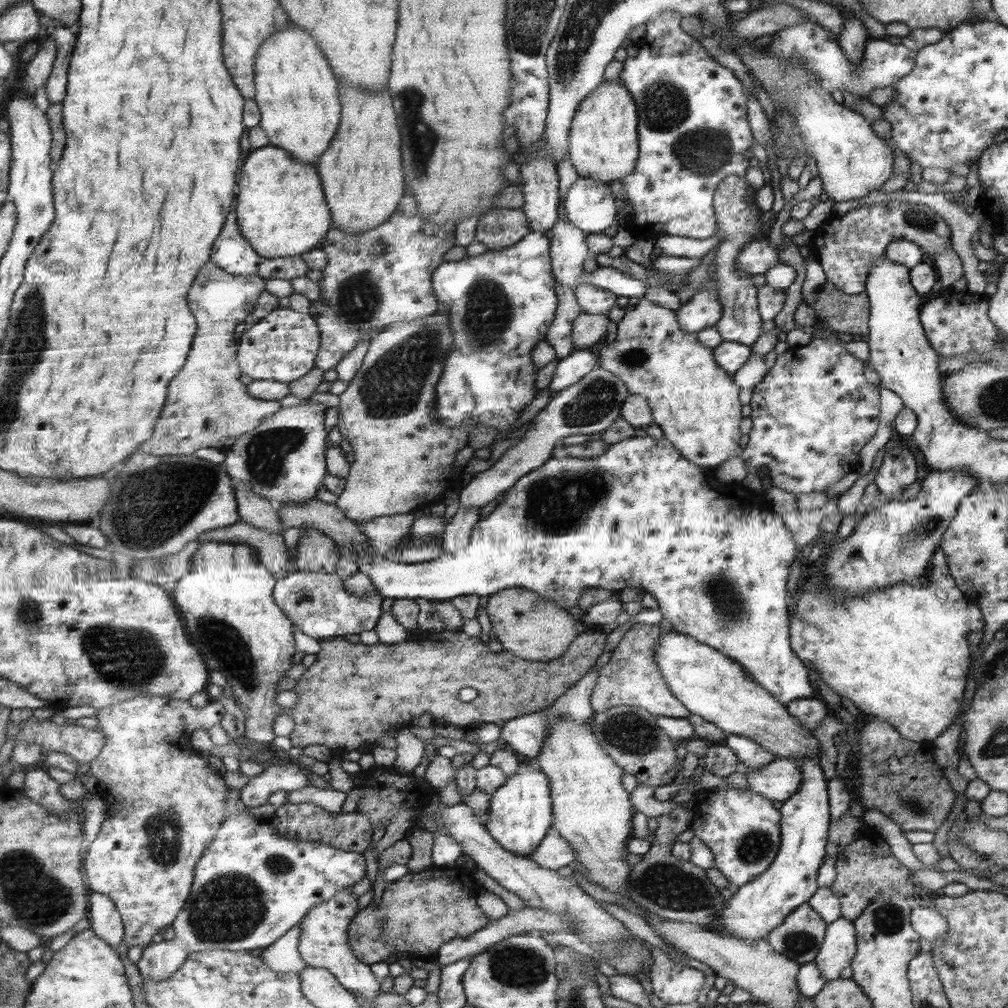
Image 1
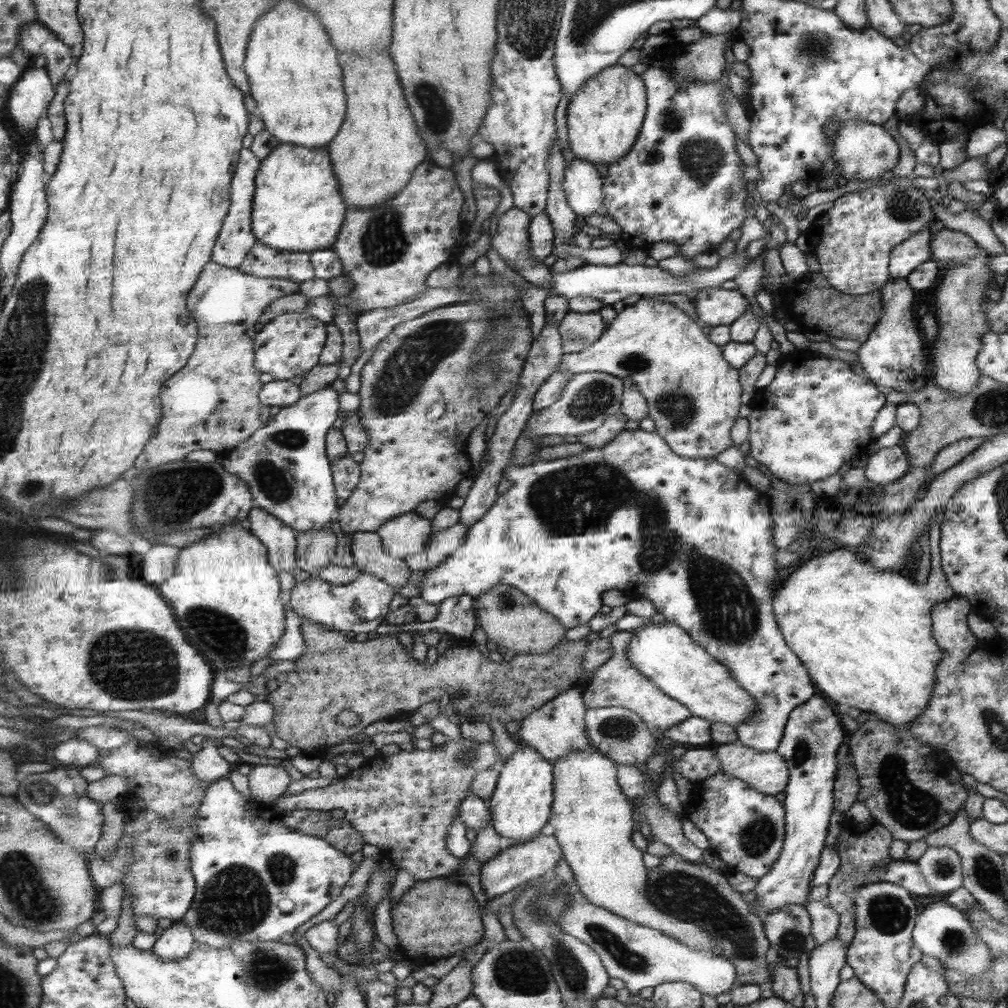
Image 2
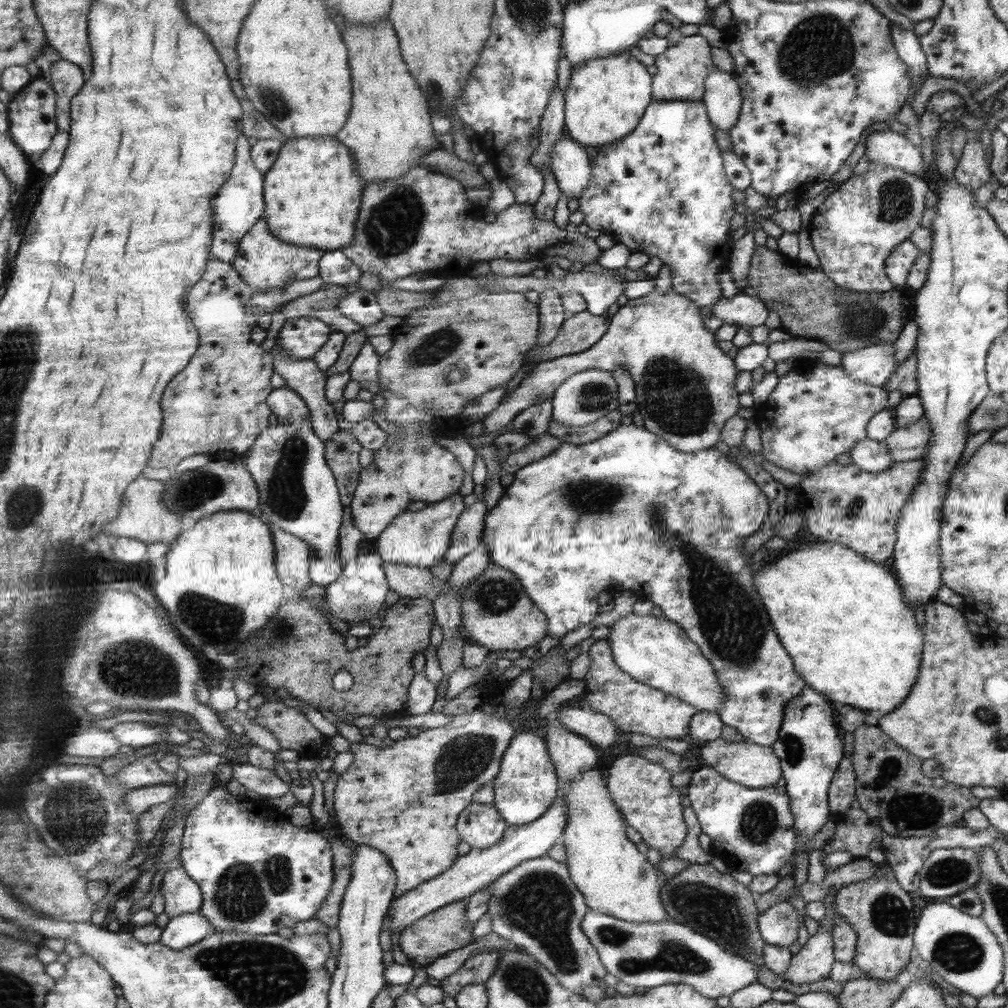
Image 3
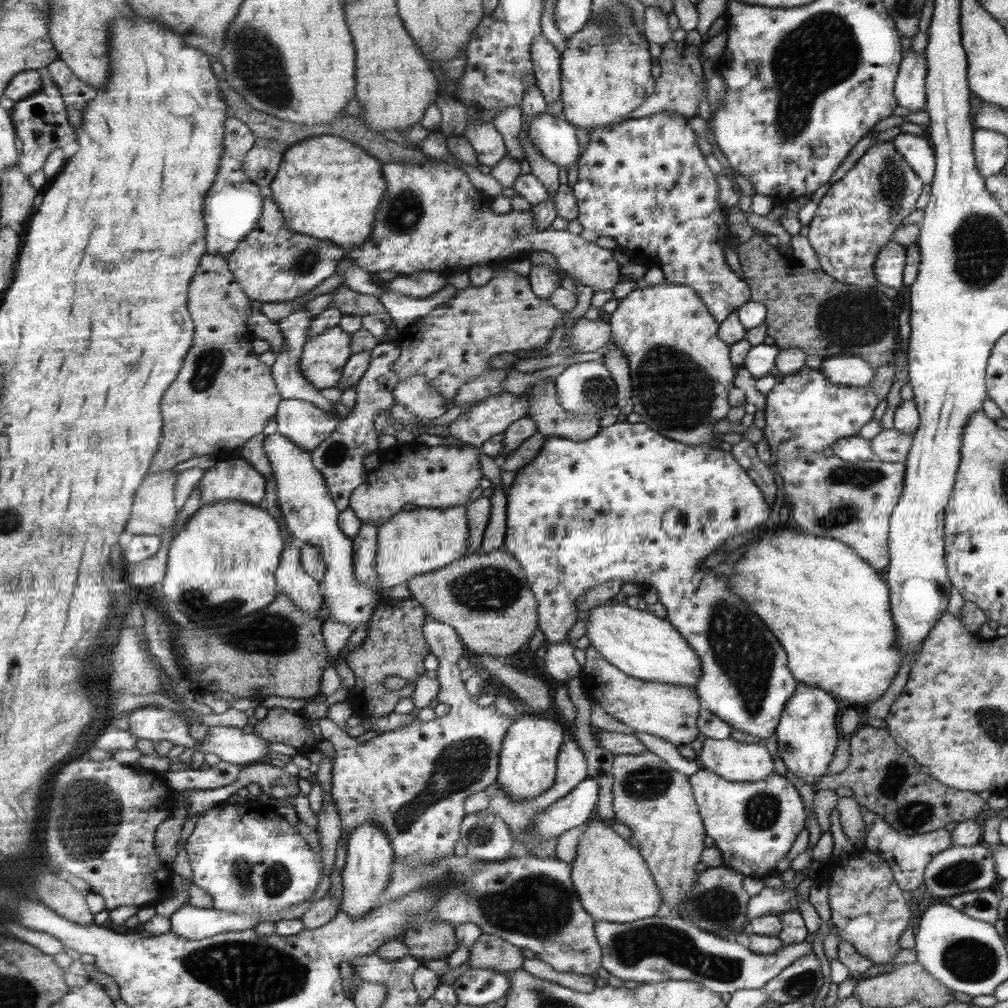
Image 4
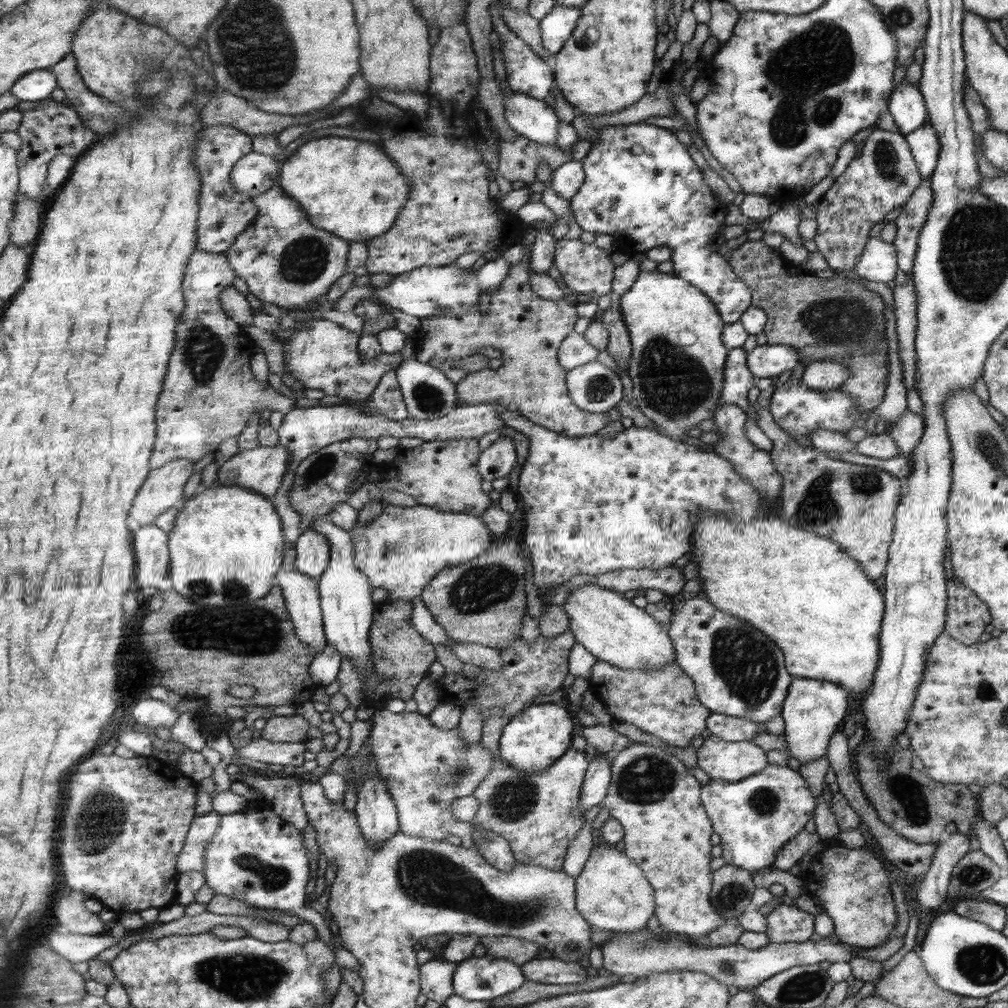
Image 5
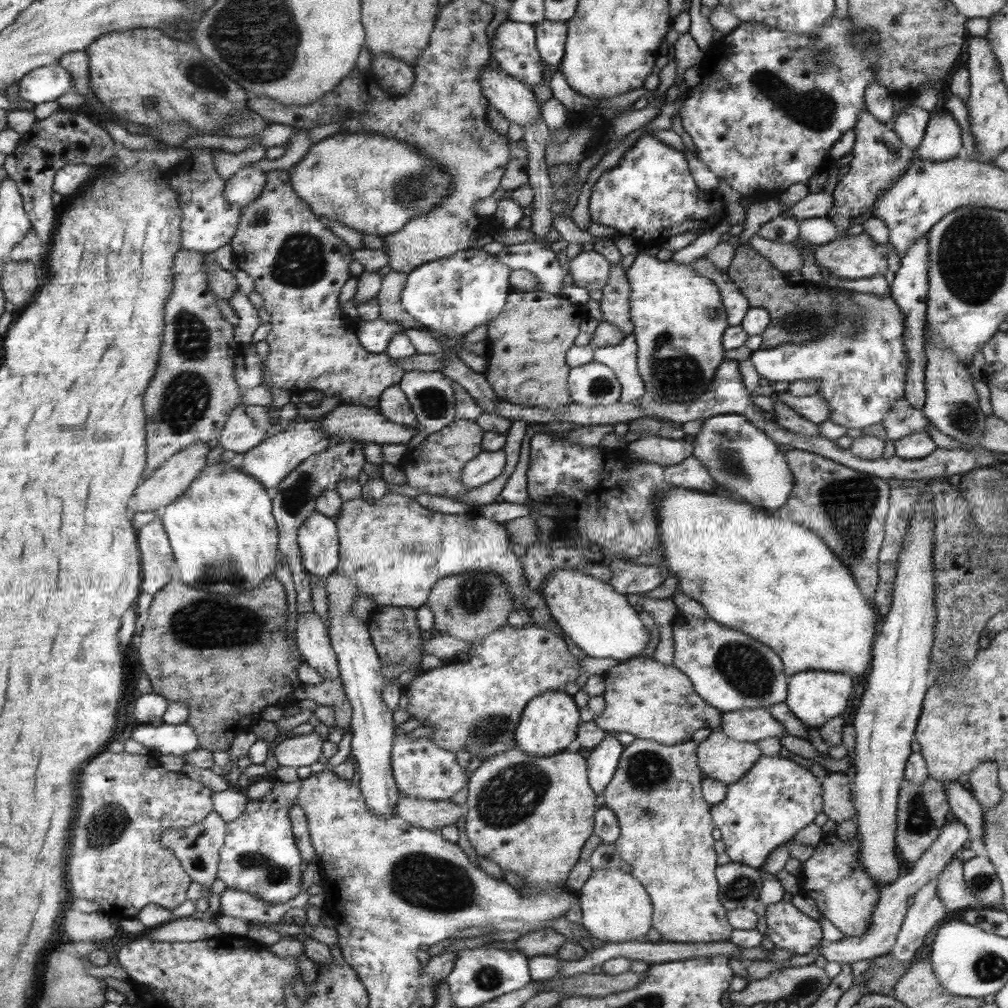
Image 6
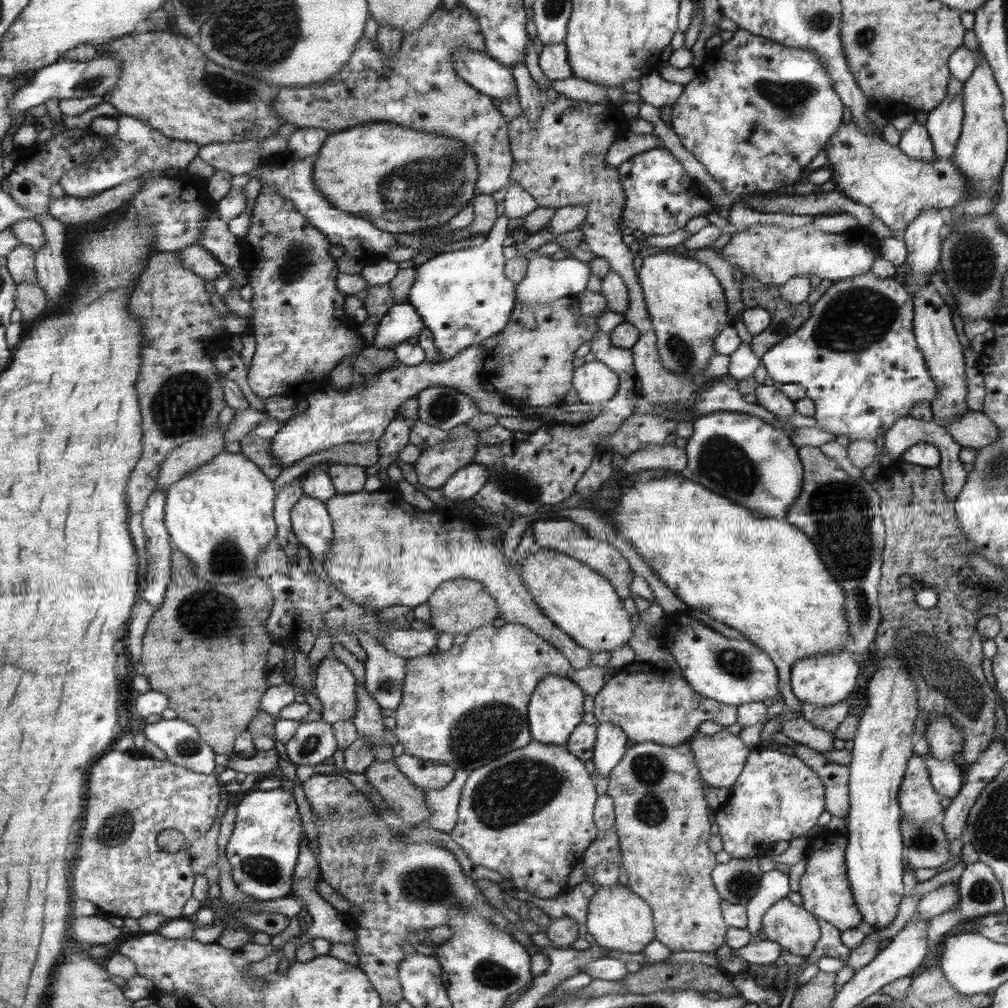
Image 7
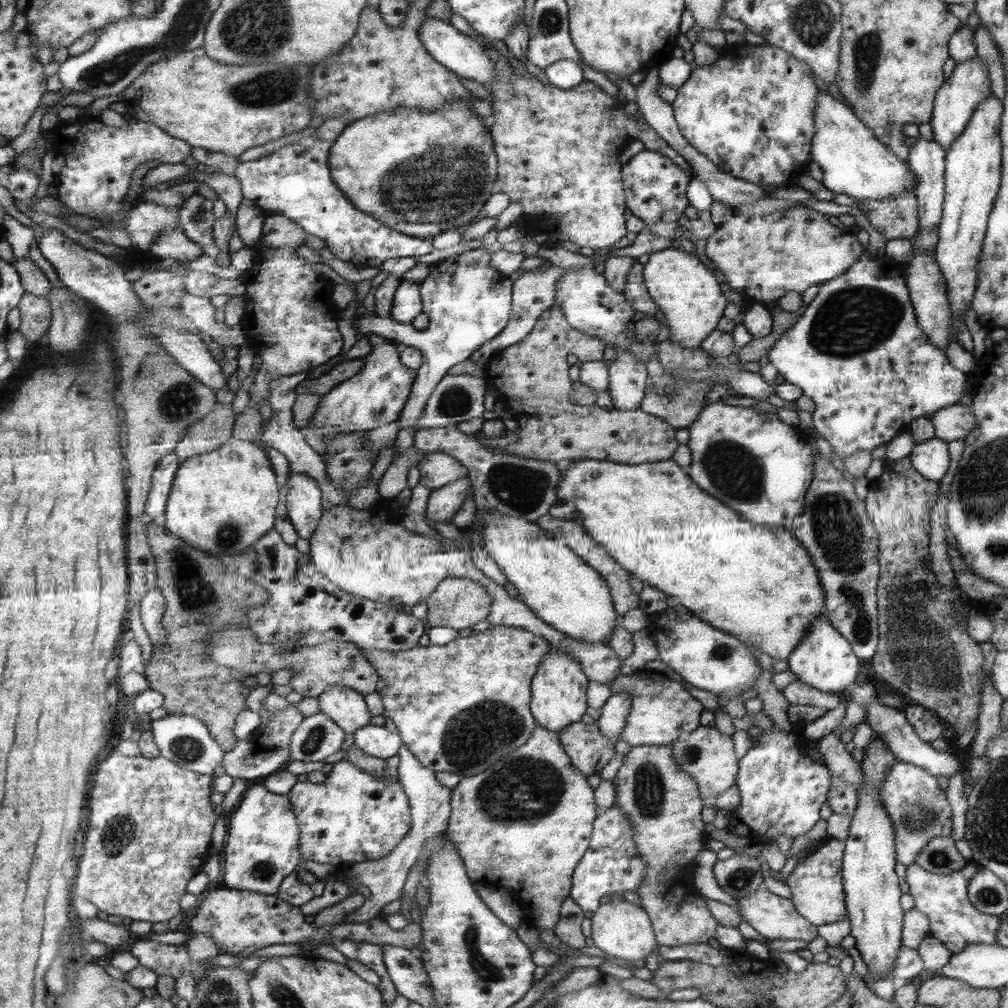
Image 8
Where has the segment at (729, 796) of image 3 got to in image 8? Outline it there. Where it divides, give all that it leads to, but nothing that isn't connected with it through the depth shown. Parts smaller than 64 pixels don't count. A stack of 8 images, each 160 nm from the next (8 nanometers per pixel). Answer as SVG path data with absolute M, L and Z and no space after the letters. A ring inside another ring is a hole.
M792 724L790 730L779 730L773 725L771 730L763 730L759 741L751 746L746 754L739 759L739 772L736 788L739 792L739 808L732 810L732 821L728 832L736 837L745 837L753 840L753 843L760 846L771 845L771 838L783 835L794 839L804 835L813 828L813 825L820 819L819 811L821 804L825 802L825 792L831 782L830 771L826 766L819 766L809 756L803 756L800 751L800 742L803 738L803 726Z

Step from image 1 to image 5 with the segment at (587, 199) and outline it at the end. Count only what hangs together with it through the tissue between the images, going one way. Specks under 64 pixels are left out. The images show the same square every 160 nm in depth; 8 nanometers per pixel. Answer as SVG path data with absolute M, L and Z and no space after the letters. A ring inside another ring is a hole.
M512 92L511 97L504 98L504 118L517 135L531 139L537 144L555 144L559 122L557 122L557 116L553 113L552 107L547 107L547 103Z

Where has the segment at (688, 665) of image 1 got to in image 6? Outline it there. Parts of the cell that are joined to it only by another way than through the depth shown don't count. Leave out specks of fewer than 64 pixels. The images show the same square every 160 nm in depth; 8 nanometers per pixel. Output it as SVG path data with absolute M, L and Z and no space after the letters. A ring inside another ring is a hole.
M556 568L544 578L541 596L558 628L591 658L612 658L620 663L639 657L649 642L649 631L643 626L638 611L626 602L626 596L591 575Z

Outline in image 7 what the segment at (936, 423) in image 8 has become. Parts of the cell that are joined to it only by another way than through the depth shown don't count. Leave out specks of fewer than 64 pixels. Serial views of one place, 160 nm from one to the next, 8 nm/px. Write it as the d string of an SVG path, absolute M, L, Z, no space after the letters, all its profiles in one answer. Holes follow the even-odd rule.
M968 410L963 416L954 418L950 422L943 422L943 426L948 430L951 438L960 446L969 446L975 450L983 448L998 439L1000 435L998 426L981 411Z

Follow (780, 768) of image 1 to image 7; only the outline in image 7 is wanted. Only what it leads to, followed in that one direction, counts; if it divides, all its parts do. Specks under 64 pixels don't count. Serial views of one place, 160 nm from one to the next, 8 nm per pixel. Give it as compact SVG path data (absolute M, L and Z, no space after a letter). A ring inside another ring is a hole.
M724 729L709 736L697 733L687 744L709 787L727 788L737 782L735 778L748 759L749 748L737 738L735 730L729 734L729 729Z

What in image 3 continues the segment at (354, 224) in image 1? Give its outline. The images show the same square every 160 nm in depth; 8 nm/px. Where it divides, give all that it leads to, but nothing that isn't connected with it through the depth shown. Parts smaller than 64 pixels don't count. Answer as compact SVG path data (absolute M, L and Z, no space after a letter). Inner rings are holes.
M389 22L377 26L355 26L343 32L343 44L347 44L347 54L351 54L347 57L351 62L351 108L346 125L334 135L335 140L349 148L356 172L365 184L398 178L418 166L426 154L441 147L432 133L426 100L399 56L399 44Z

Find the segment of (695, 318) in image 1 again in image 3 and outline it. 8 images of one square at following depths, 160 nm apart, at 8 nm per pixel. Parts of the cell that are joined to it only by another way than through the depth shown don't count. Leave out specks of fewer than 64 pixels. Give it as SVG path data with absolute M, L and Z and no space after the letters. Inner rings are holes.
M737 292L731 298L719 297L712 305L713 317L735 327L761 326L765 323L768 308L757 296Z

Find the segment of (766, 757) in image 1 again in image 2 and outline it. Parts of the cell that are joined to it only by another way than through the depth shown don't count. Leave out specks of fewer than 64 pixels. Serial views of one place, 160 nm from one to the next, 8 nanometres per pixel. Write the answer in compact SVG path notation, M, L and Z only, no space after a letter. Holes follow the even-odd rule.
M639 428L634 431L624 430L610 440L606 446L588 448L585 452L581 452L581 455L543 462L536 461L525 467L505 466L501 475L511 481L511 486L505 493L497 496L487 512L466 530L464 544L457 547L457 550L451 552L437 566L419 574L411 573L409 579L419 580L417 582L419 597L431 605L439 606L443 600L453 596L466 595L475 600L496 584L506 584L525 593L525 596L534 601L539 609L551 613L568 629L577 624L585 624L598 613L599 597L603 591L633 590L637 596L641 596L641 599L651 602L656 612L659 612L667 622L679 625L679 628L684 629L693 640L702 645L716 661L725 665L730 675L756 700L758 708L754 714L748 718L747 722L742 722L734 728L736 741L747 748L752 748L755 752L776 752L790 712L799 704L809 700L815 694L815 690L807 678L808 672L802 661L789 650L787 643L781 638L782 634L777 628L777 622L771 610L771 595L775 590L773 582L777 578L777 568L773 560L773 554L775 554L775 545L772 541L774 524L771 520L768 496L751 490L739 476L735 476L715 458L681 458L669 447L663 437L659 436L659 433L646 432Z

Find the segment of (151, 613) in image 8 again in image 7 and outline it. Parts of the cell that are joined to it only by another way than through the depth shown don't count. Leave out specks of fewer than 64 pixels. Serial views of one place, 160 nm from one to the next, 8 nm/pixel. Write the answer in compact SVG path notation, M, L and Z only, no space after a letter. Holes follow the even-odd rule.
M155 489L155 493L150 496L148 505L141 513L143 515L143 531L145 534L146 548L146 587L141 592L142 598L155 610L159 610L165 604L165 593L168 591L172 581L172 556L175 546L173 545L170 532L168 531L165 515L166 515L166 495L167 490Z

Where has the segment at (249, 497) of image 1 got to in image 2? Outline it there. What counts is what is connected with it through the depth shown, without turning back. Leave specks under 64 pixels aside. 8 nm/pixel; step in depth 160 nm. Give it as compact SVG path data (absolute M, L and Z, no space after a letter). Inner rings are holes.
M252 506L250 531L267 548L271 566L276 571L293 570L295 564L295 532L271 513Z

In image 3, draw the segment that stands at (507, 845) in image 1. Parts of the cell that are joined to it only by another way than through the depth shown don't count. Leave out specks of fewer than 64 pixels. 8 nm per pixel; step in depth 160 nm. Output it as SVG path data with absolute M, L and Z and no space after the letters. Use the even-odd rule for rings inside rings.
M521 731L510 740L500 770L491 782L494 792L492 804L508 827L533 823L549 810L555 798L555 788L559 786L555 784L553 765L545 740L537 731Z

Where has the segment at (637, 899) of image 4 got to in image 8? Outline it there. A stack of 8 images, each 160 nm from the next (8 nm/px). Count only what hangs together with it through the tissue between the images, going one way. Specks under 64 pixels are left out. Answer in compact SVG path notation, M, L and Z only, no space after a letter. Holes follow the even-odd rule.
M615 897L605 904L600 904L593 912L591 921L591 939L593 945L606 956L622 958L625 960L644 959L657 946L657 938L654 937L653 925L650 923L650 917L640 906L631 904L621 897Z

